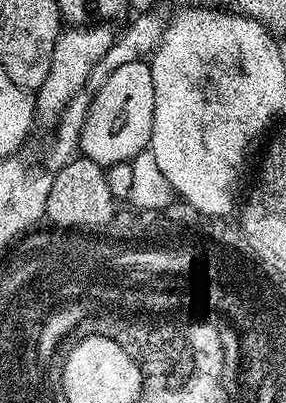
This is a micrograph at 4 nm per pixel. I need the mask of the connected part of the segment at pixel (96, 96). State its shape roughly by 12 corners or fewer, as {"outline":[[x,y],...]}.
{"outline":[[126,63],[88,104],[79,152],[105,167],[149,148],[154,75]]}

